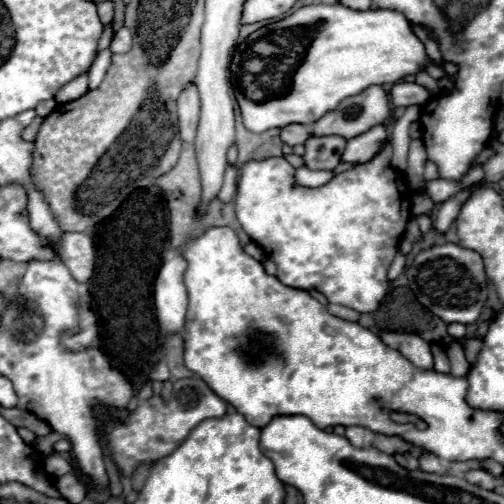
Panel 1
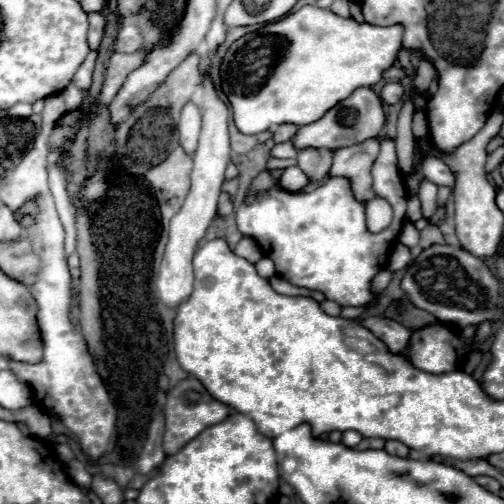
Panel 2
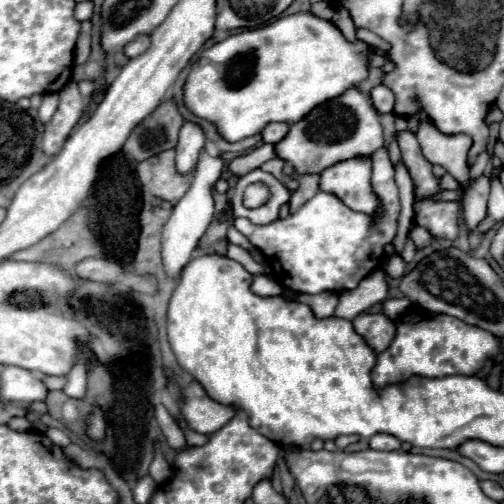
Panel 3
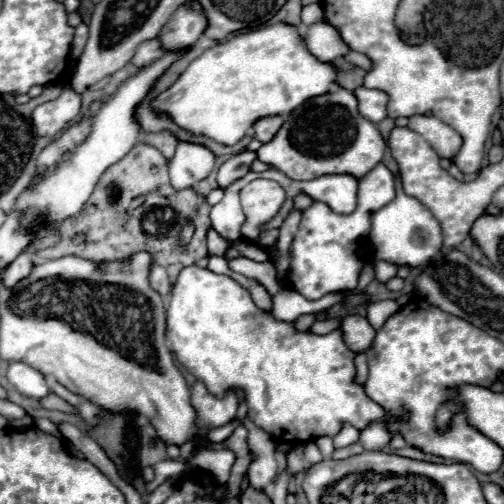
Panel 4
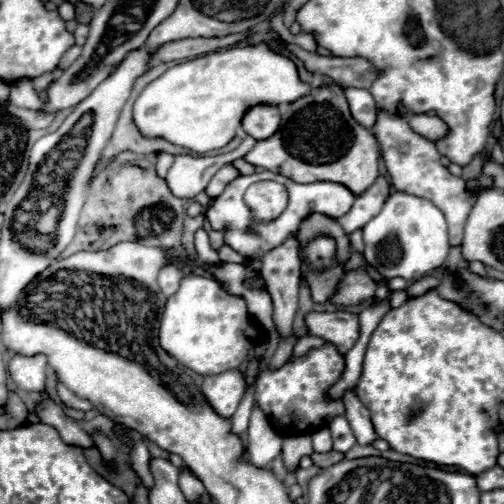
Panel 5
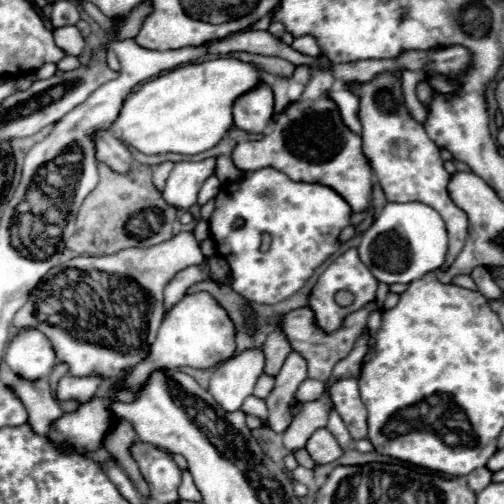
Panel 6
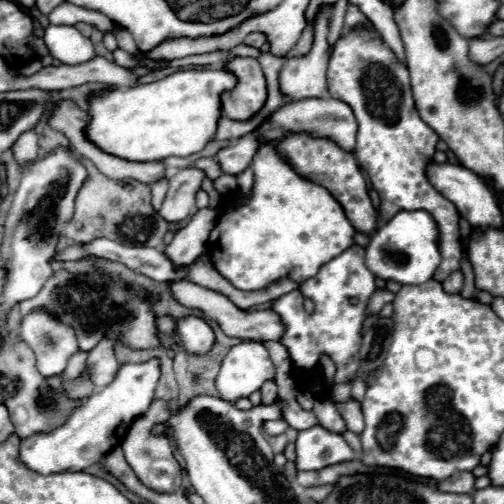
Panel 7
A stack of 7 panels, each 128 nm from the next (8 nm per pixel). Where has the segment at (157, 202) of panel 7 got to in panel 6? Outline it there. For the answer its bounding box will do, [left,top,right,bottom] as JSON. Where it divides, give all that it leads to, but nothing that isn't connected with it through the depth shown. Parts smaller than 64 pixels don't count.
[154,162,172,192]

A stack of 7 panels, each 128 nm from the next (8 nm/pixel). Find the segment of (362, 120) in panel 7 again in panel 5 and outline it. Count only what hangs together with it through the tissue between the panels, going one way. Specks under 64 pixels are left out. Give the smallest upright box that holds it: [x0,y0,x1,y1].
[372,110,476,246]

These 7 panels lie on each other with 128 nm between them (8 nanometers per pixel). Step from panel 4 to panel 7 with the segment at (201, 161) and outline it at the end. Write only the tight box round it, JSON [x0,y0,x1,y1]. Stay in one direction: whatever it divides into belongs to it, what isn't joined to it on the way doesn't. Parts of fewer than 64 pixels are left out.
[160,166,206,222]

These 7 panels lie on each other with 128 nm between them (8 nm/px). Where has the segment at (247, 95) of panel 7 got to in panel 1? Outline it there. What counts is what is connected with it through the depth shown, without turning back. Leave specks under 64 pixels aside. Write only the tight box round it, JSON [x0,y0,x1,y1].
[280,124,310,146]

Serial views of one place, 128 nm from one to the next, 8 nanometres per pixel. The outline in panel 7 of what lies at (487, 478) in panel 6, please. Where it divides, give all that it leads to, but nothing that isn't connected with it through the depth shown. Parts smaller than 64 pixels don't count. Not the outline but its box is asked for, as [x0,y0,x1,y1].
[438,472,476,494]

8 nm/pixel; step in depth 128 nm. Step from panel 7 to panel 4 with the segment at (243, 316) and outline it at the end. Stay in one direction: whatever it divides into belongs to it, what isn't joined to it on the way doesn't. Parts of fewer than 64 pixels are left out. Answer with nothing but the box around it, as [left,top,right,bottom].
[342,314,376,352]

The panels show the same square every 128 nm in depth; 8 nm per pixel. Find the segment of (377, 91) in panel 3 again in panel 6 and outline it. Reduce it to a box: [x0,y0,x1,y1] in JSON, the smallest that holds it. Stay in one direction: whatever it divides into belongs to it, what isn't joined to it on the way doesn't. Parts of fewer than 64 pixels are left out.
[330,82,362,134]

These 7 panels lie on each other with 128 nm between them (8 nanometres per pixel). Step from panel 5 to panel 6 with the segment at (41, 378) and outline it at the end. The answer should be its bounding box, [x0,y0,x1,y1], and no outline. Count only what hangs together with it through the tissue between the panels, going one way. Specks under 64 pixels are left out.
[4,328,56,380]

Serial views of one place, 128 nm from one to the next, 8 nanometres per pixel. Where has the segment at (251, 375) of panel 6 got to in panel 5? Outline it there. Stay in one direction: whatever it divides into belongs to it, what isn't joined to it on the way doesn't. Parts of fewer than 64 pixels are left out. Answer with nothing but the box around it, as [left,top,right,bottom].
[200,370,246,418]

